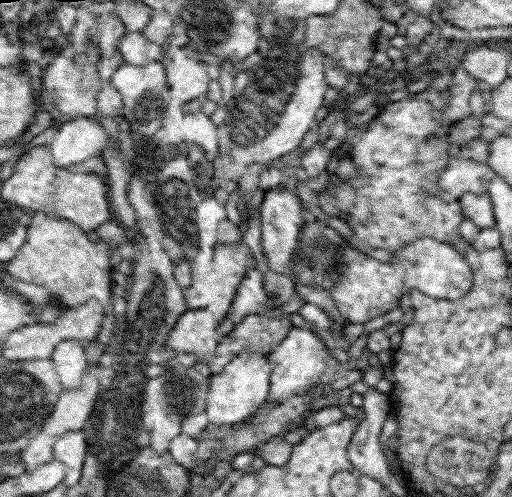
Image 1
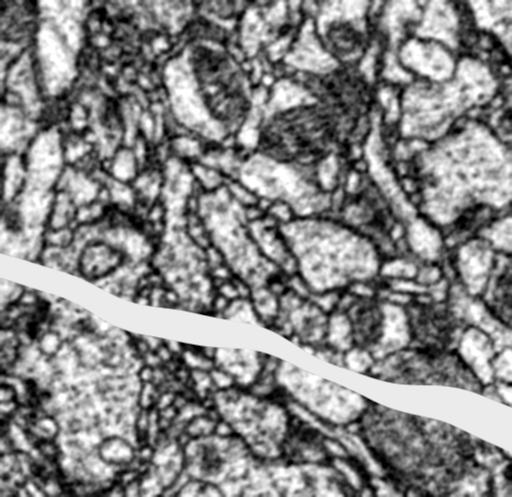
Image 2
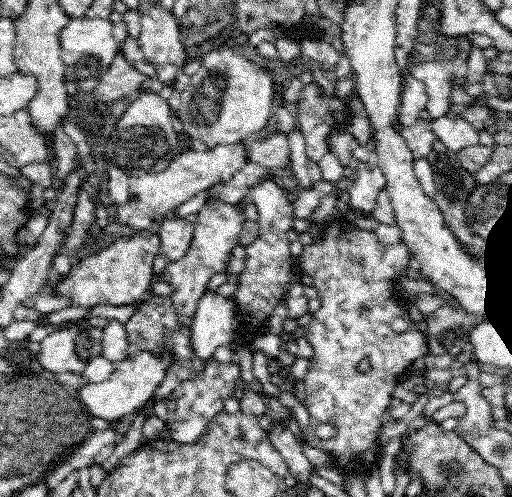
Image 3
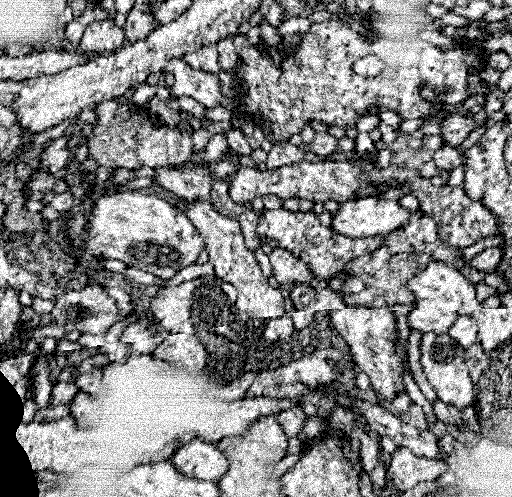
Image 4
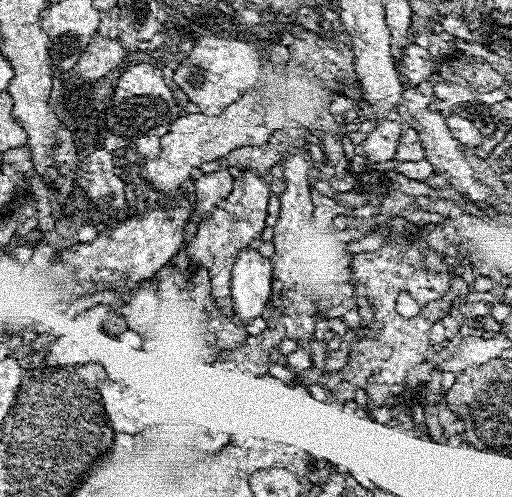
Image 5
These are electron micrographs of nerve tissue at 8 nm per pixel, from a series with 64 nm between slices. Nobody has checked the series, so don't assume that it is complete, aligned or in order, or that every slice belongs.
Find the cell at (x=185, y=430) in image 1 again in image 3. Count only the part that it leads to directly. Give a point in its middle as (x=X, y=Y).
(x=115, y=345)

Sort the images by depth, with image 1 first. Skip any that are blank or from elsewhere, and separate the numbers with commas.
1, 2, 3, 4, 5

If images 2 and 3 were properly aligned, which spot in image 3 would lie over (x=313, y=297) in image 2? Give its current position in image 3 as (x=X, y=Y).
(x=139, y=305)

